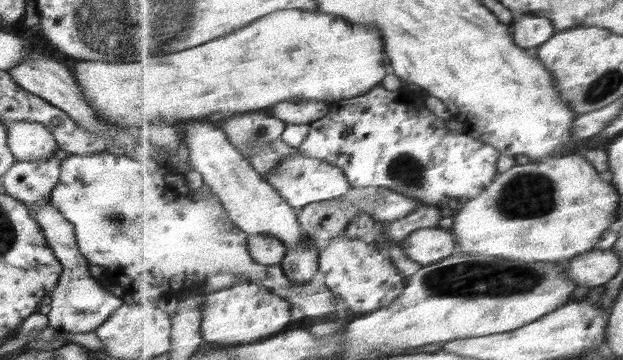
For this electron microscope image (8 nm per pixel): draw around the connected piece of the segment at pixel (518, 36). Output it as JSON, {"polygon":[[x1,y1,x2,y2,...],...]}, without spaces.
{"polygon":[[525,16,519,24,515,24,515,40,523,48,543,46,557,34,553,20,543,16]]}

